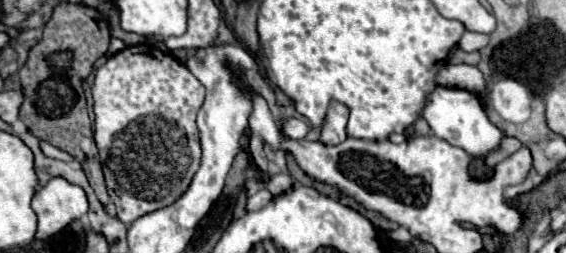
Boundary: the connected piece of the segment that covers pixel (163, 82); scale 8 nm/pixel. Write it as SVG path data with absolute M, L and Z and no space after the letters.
M125 47L111 55L105 65L95 69L91 85L95 111L95 143L99 149L109 197L117 207L117 217L131 225L137 217L163 209L177 201L189 187L201 159L199 131L195 125L197 111L203 105L205 89L201 81L175 57L147 47Z

